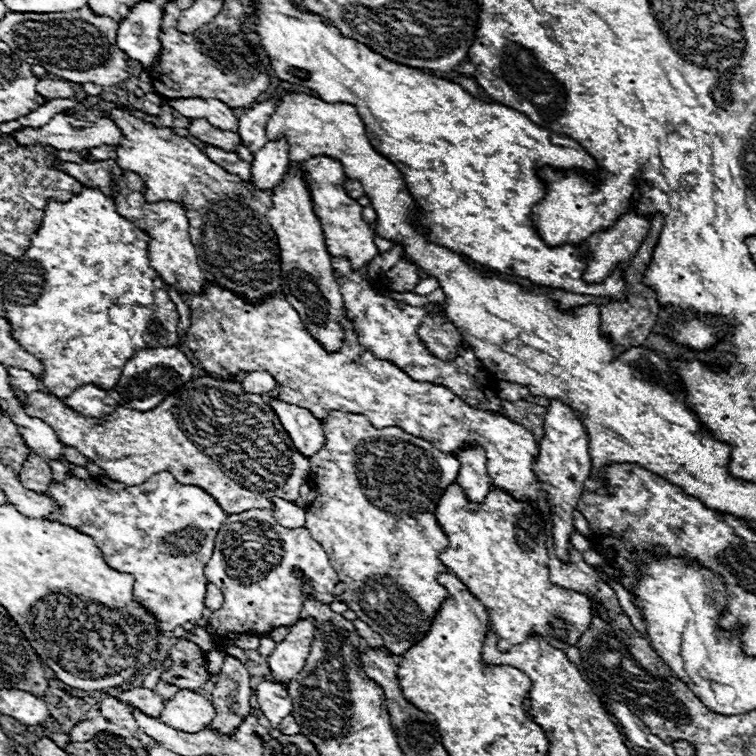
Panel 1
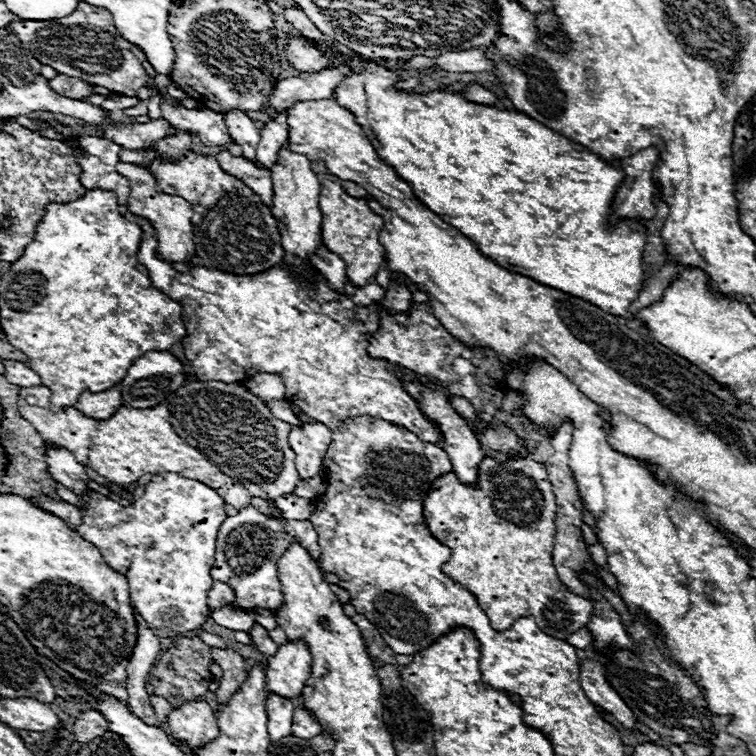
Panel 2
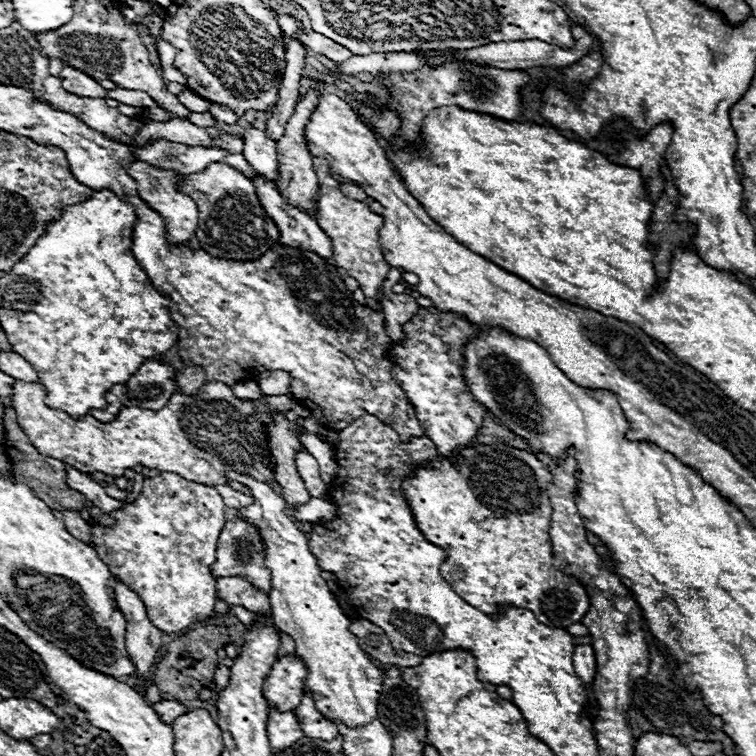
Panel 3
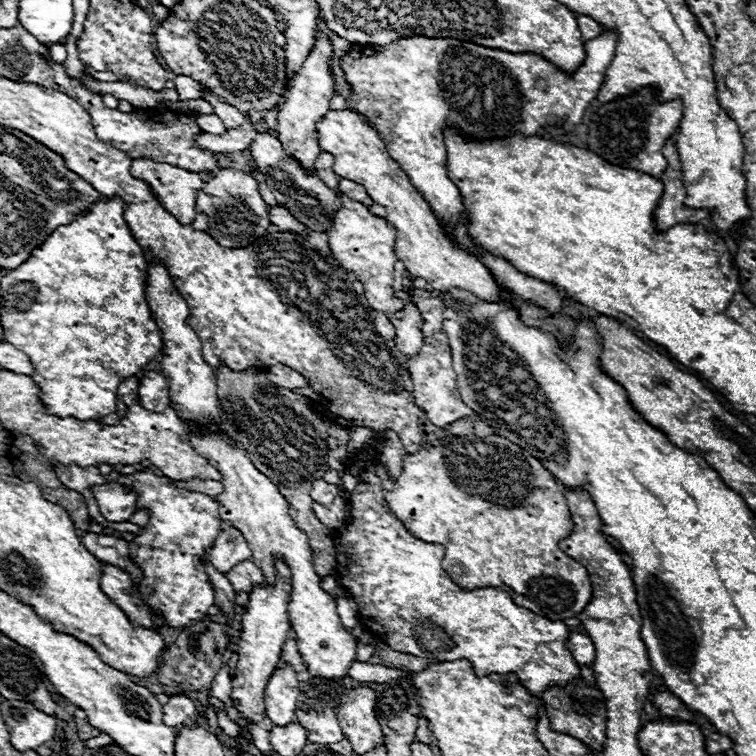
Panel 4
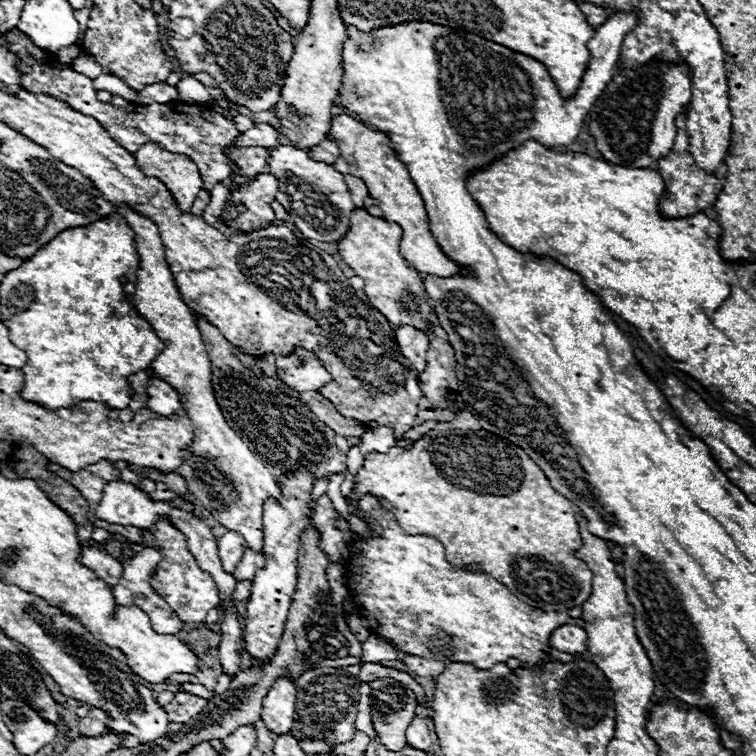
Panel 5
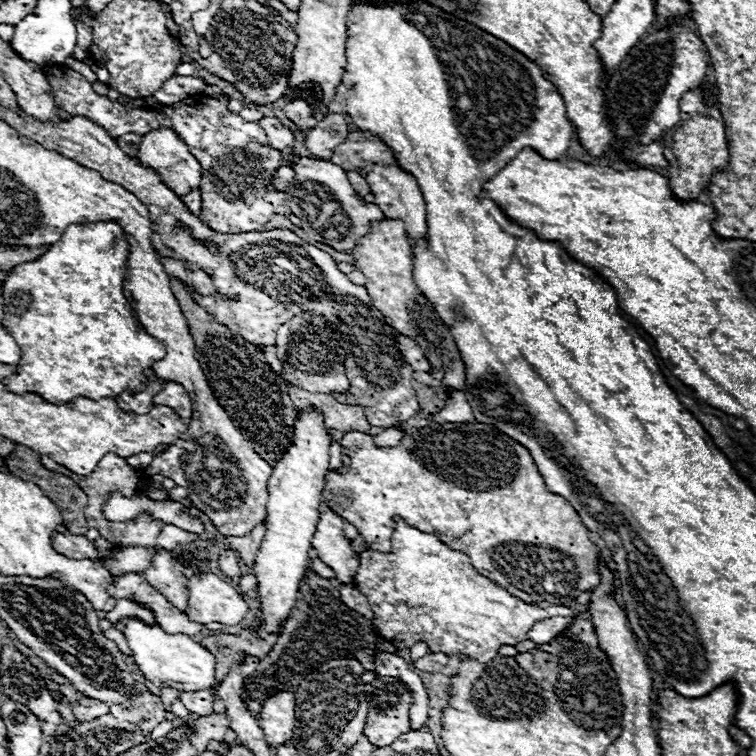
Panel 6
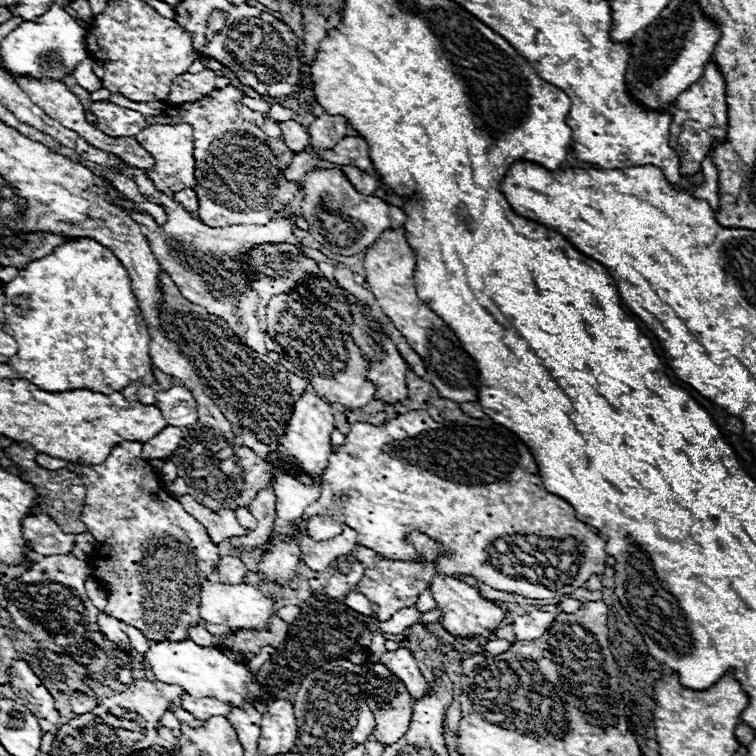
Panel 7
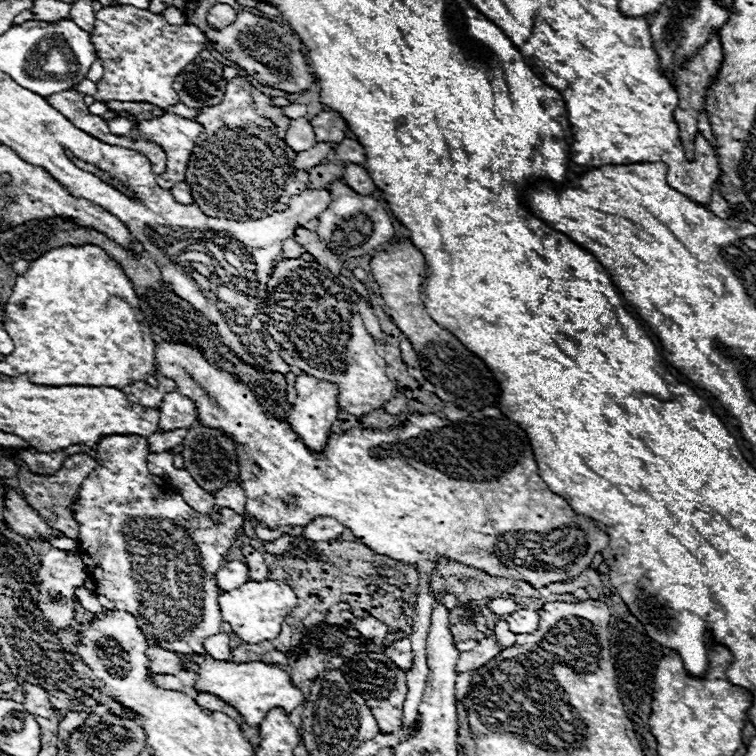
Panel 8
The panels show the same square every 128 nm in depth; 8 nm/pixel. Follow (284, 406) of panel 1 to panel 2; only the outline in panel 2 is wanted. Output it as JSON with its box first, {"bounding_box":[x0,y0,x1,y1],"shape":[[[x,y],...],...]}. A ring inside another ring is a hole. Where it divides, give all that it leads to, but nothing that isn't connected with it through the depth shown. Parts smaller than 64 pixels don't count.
{"bounding_box":[288,422,332,480],"shape":[[[302,422],[290,428],[288,444],[296,454],[296,470],[302,480],[320,472],[322,454],[332,442],[332,430],[320,422]]]}

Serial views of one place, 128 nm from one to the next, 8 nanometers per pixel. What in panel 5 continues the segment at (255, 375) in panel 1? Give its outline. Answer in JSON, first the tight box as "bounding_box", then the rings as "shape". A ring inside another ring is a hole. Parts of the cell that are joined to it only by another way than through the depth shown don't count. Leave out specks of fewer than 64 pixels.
{"bounding_box":[276,350,332,392],"shape":[[[296,350],[294,356],[278,356],[276,370],[276,378],[298,392],[318,390],[332,380],[320,362],[306,350]]]}

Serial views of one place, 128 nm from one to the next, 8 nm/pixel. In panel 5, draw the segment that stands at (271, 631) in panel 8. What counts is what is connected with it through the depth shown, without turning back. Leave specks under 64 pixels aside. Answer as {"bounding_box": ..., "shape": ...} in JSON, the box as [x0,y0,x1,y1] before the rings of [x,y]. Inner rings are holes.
{"bounding_box":[150,516,220,622],"shape":[[[162,516],[152,526],[152,536],[154,536],[156,548],[162,554],[162,560],[150,578],[152,588],[156,588],[156,592],[160,592],[160,596],[164,596],[164,600],[168,600],[170,608],[180,616],[182,622],[204,622],[208,610],[218,608],[218,604],[220,604],[218,588],[216,588],[212,576],[198,568],[194,556],[188,550],[186,536],[174,528],[174,524],[172,524],[172,520],[168,520],[168,516]]]}

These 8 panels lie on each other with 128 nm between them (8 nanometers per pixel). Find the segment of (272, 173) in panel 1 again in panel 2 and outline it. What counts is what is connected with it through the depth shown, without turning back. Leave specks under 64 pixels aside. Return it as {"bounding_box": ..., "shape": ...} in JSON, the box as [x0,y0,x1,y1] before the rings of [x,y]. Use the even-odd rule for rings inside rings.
{"bounding_box":[256,112,288,170],"shape":[[[280,112],[276,120],[268,120],[268,124],[260,132],[262,132],[262,140],[258,144],[256,164],[260,168],[272,170],[272,166],[278,160],[280,148],[288,142],[288,122],[286,122],[286,114]]]}

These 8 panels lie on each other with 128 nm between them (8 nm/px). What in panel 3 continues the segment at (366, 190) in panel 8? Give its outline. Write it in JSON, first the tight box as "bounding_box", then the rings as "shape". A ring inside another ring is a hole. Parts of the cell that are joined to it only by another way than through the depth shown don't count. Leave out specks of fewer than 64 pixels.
{"bounding_box":[342,184,372,202],"shape":[[[342,184],[342,192],[348,196],[348,198],[356,198],[356,200],[362,200],[362,202],[370,202],[372,198],[370,196],[366,196],[356,184]]]}

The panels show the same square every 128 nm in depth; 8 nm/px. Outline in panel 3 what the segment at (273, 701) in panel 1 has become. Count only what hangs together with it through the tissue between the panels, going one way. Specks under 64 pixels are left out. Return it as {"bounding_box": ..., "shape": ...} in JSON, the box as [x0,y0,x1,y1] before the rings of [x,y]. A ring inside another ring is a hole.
{"bounding_box":[268,708,302,750],"shape":[[[270,708],[268,714],[268,740],[270,746],[282,750],[294,744],[298,738],[302,738],[300,724],[294,716],[294,712],[280,712],[278,708]]]}

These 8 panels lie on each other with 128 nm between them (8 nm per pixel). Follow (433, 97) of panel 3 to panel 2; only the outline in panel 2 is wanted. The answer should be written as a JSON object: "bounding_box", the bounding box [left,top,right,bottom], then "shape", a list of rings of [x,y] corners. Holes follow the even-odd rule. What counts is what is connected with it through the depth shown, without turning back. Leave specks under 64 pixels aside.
{"bounding_box":[462,84,498,106],"shape":[[[470,84],[462,90],[464,98],[468,102],[474,102],[474,104],[486,104],[486,106],[492,106],[498,102],[498,98],[486,88],[486,86],[480,86],[480,84]]]}

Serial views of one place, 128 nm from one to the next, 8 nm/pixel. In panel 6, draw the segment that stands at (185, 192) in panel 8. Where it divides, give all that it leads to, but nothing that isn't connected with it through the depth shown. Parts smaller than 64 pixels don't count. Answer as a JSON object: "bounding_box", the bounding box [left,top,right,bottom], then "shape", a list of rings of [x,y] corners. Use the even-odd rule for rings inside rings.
{"bounding_box":[182,190,202,214],"shape":[[[192,190],[190,194],[186,194],[186,196],[182,196],[182,202],[190,208],[190,212],[192,214],[200,214],[200,204],[202,204],[202,196],[200,196],[200,190]]]}

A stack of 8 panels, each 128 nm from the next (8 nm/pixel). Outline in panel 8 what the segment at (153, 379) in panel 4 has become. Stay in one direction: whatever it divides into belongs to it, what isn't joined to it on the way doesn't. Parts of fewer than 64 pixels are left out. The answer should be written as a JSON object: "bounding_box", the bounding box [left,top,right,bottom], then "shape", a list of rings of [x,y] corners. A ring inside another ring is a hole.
{"bounding_box":[160,392,198,430],"shape":[[[168,392],[164,404],[160,404],[160,430],[190,428],[198,420],[196,404],[180,392]]]}

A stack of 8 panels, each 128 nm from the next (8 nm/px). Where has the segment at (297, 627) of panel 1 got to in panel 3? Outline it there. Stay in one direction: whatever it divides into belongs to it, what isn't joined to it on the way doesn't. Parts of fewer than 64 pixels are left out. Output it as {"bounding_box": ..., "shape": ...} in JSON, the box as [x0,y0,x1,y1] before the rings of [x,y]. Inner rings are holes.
{"bounding_box":[264,656,306,712],"shape":[[[280,656],[264,682],[264,698],[270,706],[282,712],[294,710],[300,704],[306,682],[306,664],[298,656]]]}

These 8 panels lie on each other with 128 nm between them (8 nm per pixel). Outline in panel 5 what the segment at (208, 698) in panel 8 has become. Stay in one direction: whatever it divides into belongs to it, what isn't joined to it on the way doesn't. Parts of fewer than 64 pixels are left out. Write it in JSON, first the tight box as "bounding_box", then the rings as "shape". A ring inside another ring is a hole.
{"bounding_box":[164,692,208,722],"shape":[[[178,692],[174,694],[172,702],[164,706],[164,710],[168,712],[168,720],[170,722],[188,722],[192,716],[200,714],[204,710],[204,706],[208,704],[208,700],[186,694],[186,692]]]}

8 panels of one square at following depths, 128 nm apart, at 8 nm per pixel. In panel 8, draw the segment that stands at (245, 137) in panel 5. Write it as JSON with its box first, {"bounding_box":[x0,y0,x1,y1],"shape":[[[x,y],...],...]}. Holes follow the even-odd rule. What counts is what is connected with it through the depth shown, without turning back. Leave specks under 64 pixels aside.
{"bounding_box":[286,118,316,152],"shape":[[[298,118],[298,120],[290,120],[288,124],[288,132],[286,132],[286,144],[294,150],[294,152],[304,152],[308,148],[312,148],[316,144],[316,136],[314,136],[314,128],[306,118]]]}

